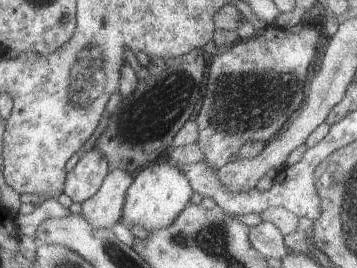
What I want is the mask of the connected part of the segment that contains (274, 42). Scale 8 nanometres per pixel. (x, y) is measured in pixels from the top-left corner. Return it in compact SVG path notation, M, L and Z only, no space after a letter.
M308 22L292 31L268 25L253 39L244 39L223 54L210 57L205 100L195 121L204 161L215 171L228 164L246 143L274 139L301 108L308 68L321 51L320 31L314 22Z

